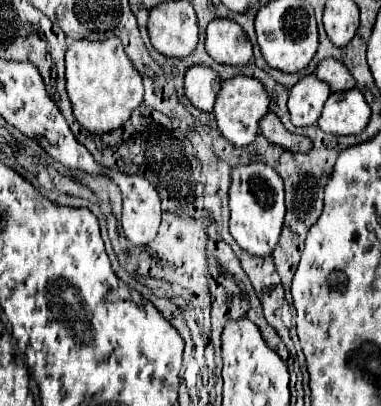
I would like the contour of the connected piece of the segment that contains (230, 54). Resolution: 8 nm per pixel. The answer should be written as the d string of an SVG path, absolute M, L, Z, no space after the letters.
M215 18L209 22L205 48L219 64L243 66L253 58L253 48L245 30L227 18Z

